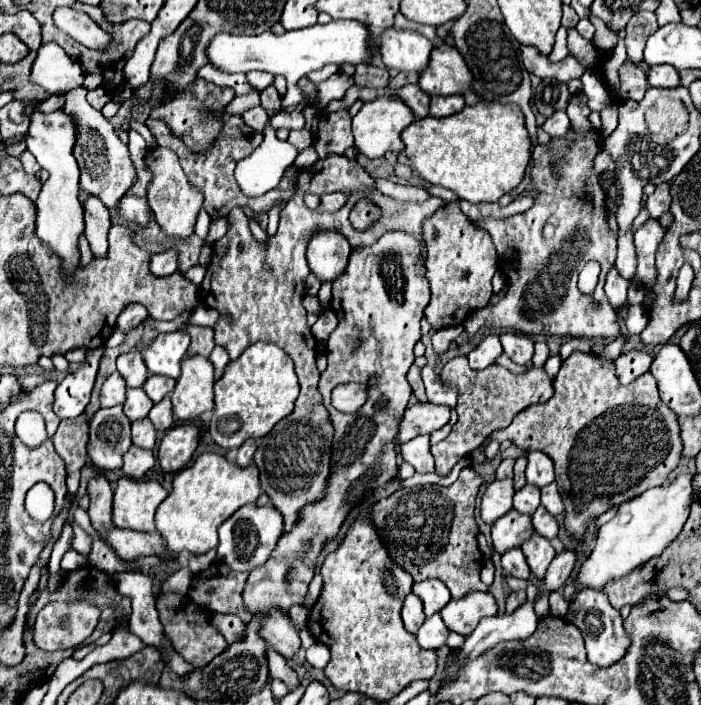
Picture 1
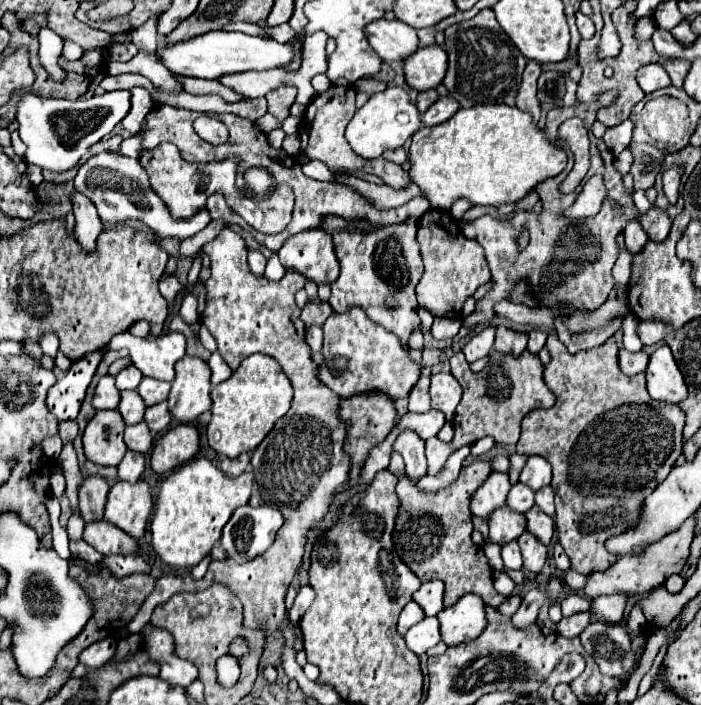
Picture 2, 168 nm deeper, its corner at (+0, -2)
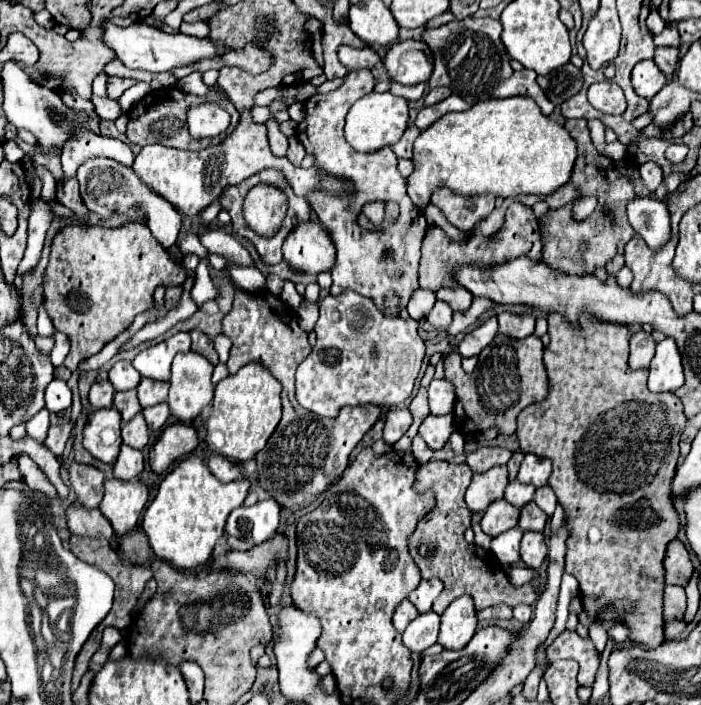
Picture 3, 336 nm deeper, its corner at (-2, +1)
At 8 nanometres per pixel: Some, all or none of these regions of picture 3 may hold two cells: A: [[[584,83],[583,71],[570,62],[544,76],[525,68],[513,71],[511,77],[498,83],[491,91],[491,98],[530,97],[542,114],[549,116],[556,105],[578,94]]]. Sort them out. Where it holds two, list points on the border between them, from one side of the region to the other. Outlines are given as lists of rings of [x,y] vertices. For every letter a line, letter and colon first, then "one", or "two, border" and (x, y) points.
A: two, border (537, 76), (538, 86), (554, 106)

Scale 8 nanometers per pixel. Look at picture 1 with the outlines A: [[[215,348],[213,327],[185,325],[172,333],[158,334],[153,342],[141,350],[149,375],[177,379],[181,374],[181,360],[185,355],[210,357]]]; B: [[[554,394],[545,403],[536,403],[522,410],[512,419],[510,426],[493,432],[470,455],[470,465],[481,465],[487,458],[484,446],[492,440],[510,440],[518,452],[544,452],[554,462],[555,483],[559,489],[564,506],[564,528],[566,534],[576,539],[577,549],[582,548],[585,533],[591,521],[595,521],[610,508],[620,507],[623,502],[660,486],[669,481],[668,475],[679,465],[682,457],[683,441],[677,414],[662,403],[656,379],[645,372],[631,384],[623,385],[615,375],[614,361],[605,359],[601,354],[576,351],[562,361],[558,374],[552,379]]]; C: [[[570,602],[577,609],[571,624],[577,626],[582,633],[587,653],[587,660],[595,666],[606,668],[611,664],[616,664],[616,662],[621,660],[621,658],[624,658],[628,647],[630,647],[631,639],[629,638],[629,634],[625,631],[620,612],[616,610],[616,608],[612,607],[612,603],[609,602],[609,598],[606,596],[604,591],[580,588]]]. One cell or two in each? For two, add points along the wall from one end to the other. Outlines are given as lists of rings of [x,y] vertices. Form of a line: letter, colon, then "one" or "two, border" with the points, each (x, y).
A: two, border (181, 328), (190, 339), (186, 351), (187, 354)
B: one
C: one

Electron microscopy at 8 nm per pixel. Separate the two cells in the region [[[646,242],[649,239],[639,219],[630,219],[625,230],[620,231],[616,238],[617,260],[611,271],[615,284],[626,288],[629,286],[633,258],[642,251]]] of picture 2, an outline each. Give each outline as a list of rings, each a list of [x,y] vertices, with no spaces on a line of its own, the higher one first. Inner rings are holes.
[[[630,219],[624,230],[624,238],[626,247],[631,250],[634,255],[641,252],[646,242],[649,242],[648,236],[642,228],[639,219]]]
[[[620,231],[616,238],[617,260],[612,267],[612,276],[615,284],[618,286],[628,287],[630,282],[630,274],[632,274],[632,261],[634,253],[628,250],[625,244],[624,231]]]

